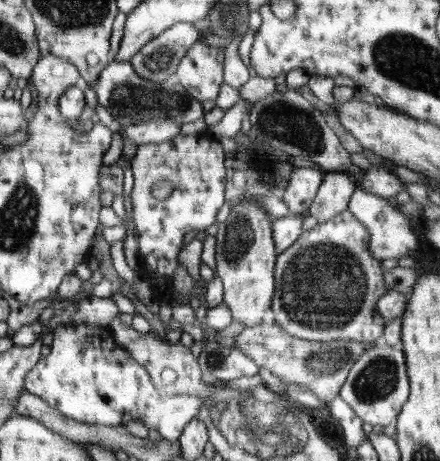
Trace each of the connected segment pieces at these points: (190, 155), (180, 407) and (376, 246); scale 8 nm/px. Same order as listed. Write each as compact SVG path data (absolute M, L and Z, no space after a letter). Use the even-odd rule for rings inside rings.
M179 135L169 142L151 143L138 147L130 164L134 177L131 200L133 203L133 222L138 230L137 252L141 261L139 271L147 280L152 272L160 274L164 280L172 279L179 266L178 254L183 248L184 236L188 232L206 231L215 223L216 214L225 203L225 156L224 148L216 140L206 140L206 138L196 138L196 136ZM164 181L170 182L174 186L170 196L165 199L155 198L152 194L152 186L154 184L161 185Z
M62 322L52 333L50 354L28 372L23 388L78 423L111 427L126 425L138 418L148 430L157 430L162 438L175 441L181 438L186 424L208 402L208 397L198 394L177 396L152 386L146 368L117 344L113 330L108 326L70 326Z
M360 186L354 190L354 194L349 199L349 212L370 232L370 244L368 244L370 255L381 261L387 258L399 259L401 256L415 260L420 258L420 254L422 254L420 244L408 218L388 204L386 199L368 194Z

